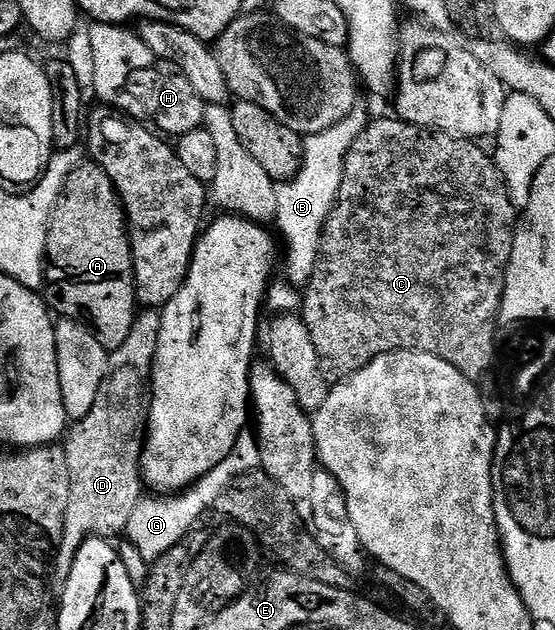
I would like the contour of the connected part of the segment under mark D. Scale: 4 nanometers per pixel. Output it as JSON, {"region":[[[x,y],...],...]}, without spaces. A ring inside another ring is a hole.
{"region":[[[116,372],[106,386],[98,386],[98,398],[94,398],[94,406],[90,406],[90,414],[86,418],[75,421],[67,429],[62,440],[62,447],[66,454],[66,470],[70,472],[70,498],[66,502],[64,514],[64,529],[60,545],[54,552],[54,576],[57,581],[64,581],[70,574],[70,566],[81,545],[93,538],[119,537],[127,530],[127,523],[142,499],[142,477],[140,475],[140,450],[142,447],[142,433],[146,426],[139,423],[140,382],[134,372]]]}

